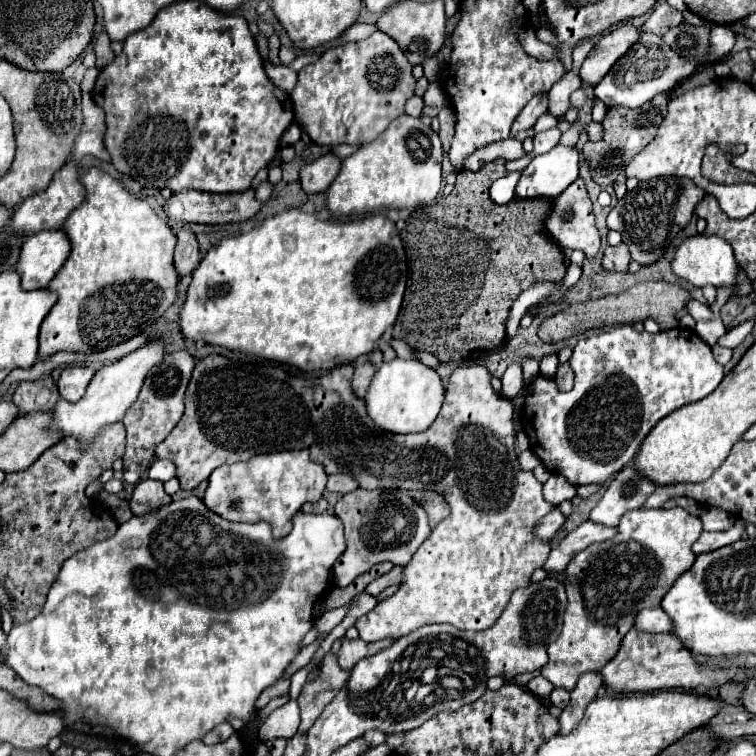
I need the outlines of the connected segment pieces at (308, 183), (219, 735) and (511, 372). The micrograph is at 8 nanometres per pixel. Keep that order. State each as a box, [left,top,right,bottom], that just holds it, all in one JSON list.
[[300,151,342,193],[202,723,234,745],[502,365,524,399]]

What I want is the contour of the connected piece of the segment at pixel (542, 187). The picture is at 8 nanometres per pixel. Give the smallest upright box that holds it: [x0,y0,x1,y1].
[516,145,578,197]

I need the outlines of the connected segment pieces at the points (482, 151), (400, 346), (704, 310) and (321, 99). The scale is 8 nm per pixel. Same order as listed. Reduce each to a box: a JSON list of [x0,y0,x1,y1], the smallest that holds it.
[[464,139,524,171],[390,339,414,359],[686,301,714,321],[290,31,414,147]]

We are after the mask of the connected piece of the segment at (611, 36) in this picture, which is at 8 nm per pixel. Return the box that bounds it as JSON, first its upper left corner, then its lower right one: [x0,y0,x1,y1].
[580,25,640,85]

